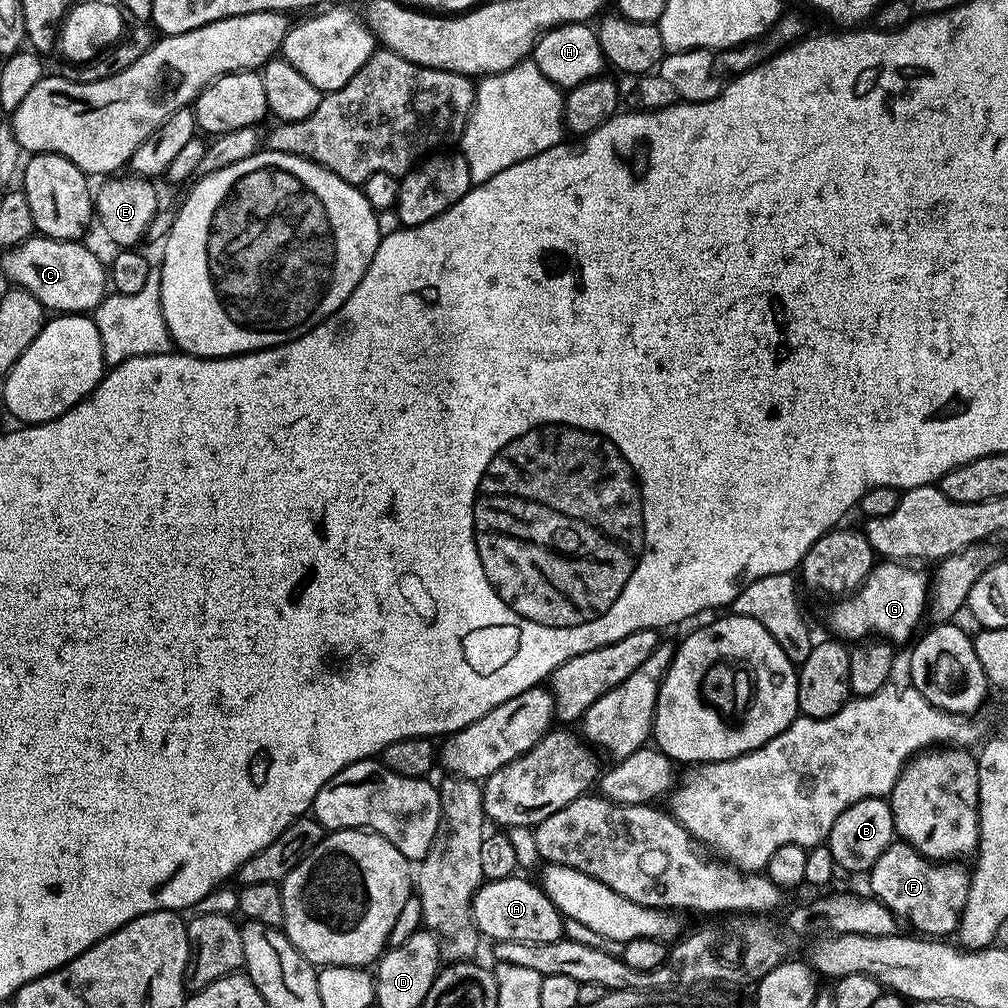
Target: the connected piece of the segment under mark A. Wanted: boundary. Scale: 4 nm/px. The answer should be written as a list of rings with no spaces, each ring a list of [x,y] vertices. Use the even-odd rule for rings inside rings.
[[[521,875],[508,876],[506,879],[485,881],[479,891],[476,892],[472,900],[472,920],[476,924],[476,929],[489,941],[518,941],[518,942],[554,942],[563,939],[563,921],[557,907],[550,902],[544,889],[535,881],[528,881]]]

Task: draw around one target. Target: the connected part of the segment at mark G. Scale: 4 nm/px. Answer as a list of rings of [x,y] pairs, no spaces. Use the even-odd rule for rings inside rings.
[[[880,562],[873,566],[870,574],[862,581],[855,592],[849,592],[833,603],[836,605],[828,612],[828,624],[837,632],[833,633],[844,642],[849,642],[848,640],[864,642],[869,638],[879,638],[884,642],[908,639],[908,641],[911,641],[917,635],[916,627],[919,626],[920,619],[922,621],[925,619],[930,591],[929,577],[927,575],[923,576],[916,568],[919,567],[909,566],[904,562]]]

